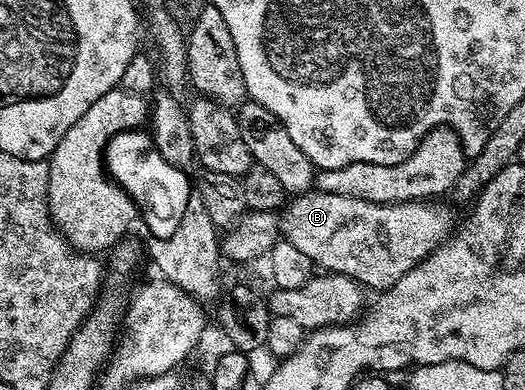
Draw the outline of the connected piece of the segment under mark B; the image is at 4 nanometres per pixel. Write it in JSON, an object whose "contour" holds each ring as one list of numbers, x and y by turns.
{"contour":[[310,190,294,195,284,205,279,232,291,246,307,254,318,269,349,276,366,289,384,290,453,235,453,212,441,203,445,202,428,199,376,204,363,202,363,198]]}

